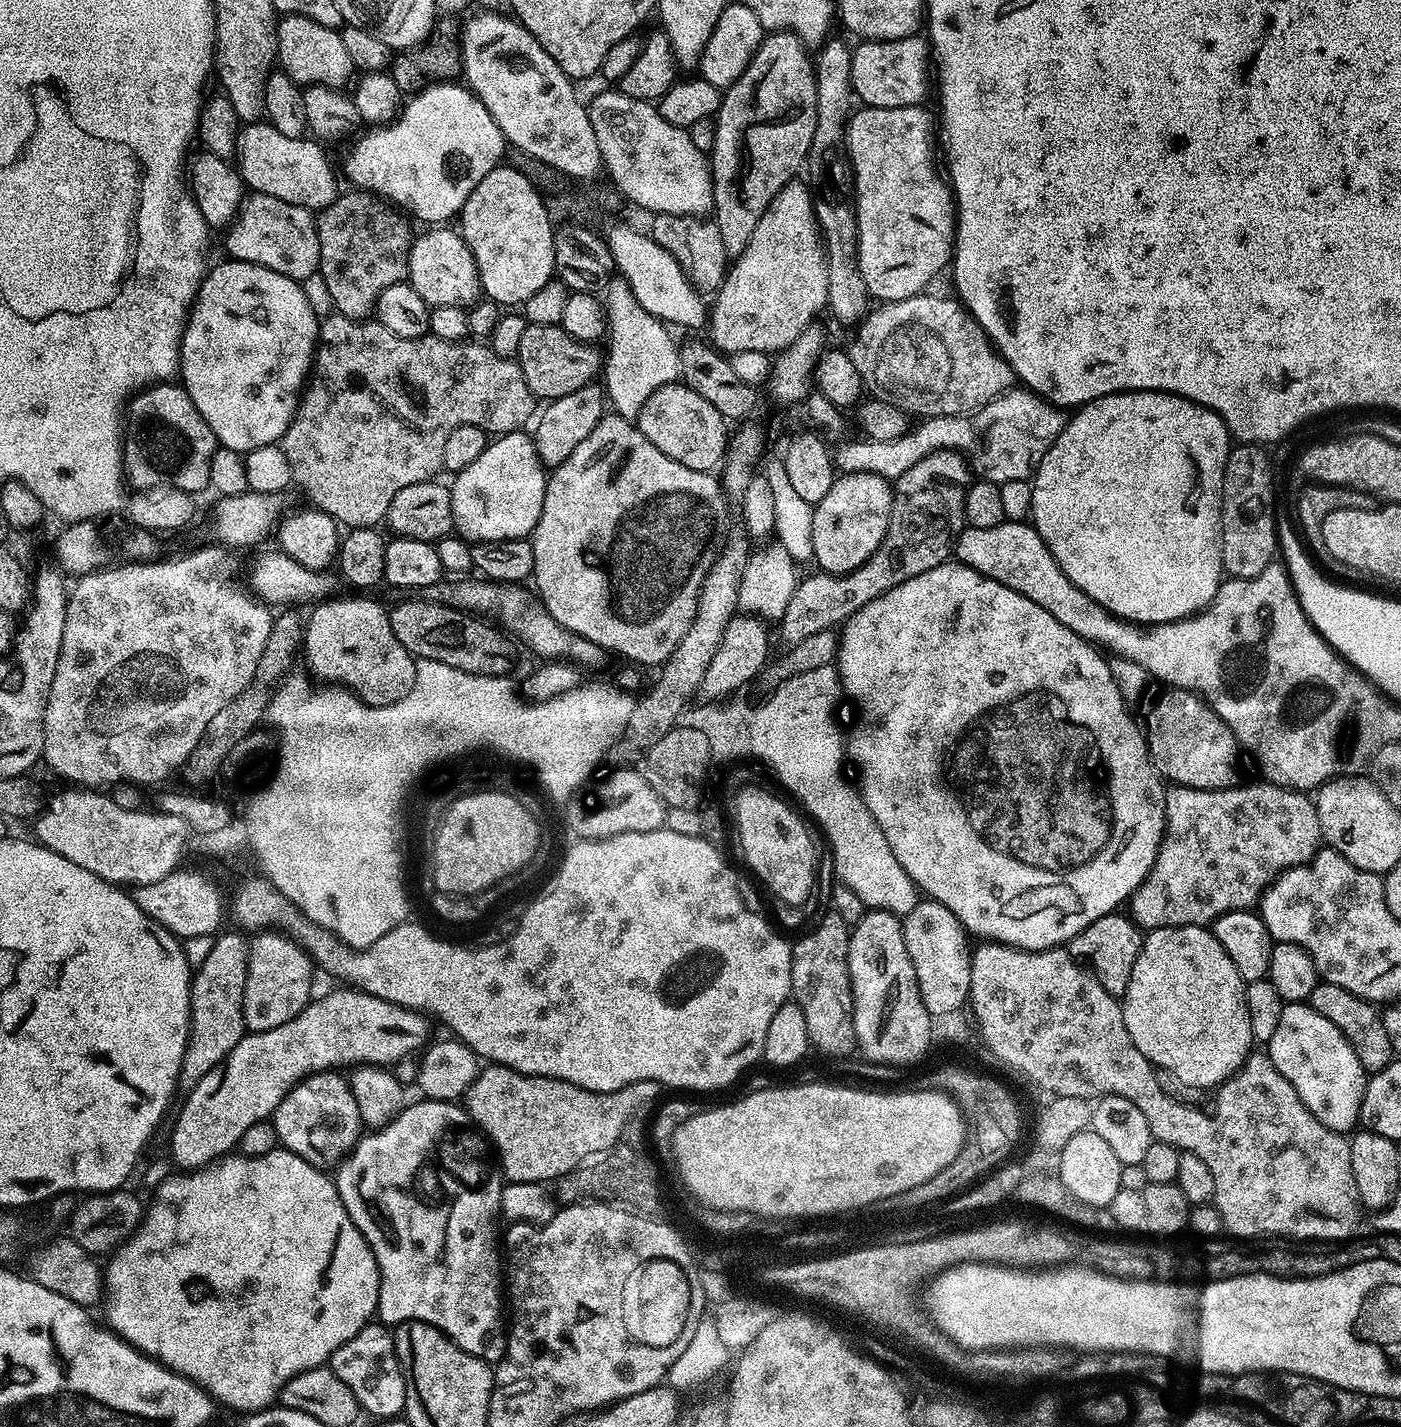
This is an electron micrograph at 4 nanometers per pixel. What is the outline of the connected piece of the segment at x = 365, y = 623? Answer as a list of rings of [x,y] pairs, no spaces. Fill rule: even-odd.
[[[352,594],[345,600],[329,598],[321,600],[311,609],[312,612],[306,616],[304,627],[304,637],[302,646],[306,650],[310,664],[314,671],[322,676],[326,676],[327,681],[335,682],[356,693],[365,704],[370,706],[386,706],[396,700],[400,700],[408,693],[408,688],[412,685],[414,674],[416,673],[416,660],[394,638],[394,630],[390,630],[390,618],[388,608],[380,605],[376,600],[363,600],[363,595]]]

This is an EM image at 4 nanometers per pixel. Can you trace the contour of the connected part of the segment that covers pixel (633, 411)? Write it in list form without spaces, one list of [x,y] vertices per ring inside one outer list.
[[[609,280],[602,303],[607,315],[608,340],[608,352],[606,348],[606,359],[602,364],[602,384],[611,407],[613,404],[616,407],[613,409],[625,418],[636,418],[654,390],[681,379],[678,344],[668,333],[671,332],[669,325],[650,314],[650,310],[645,310],[638,298],[634,298],[634,290],[630,290],[627,280]]]

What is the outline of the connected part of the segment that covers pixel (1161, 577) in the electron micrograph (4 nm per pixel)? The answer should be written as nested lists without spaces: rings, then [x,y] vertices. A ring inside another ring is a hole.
[[[1115,392],[1103,396],[1089,404],[1081,404],[1067,417],[1064,429],[1036,467],[1030,481],[1030,523],[1042,542],[1046,542],[1050,554],[1058,562],[1066,578],[1070,578],[1070,582],[1074,582],[1078,590],[1085,592],[1113,616],[1145,626],[1169,624],[1186,616],[1194,616],[1207,608],[1222,583],[1224,563],[1220,557],[1220,495],[1229,451],[1230,437],[1222,418],[1214,410],[1195,404],[1185,396],[1178,396],[1175,392]]]

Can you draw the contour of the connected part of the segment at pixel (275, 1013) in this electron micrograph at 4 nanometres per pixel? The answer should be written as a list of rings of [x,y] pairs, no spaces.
[[[276,930],[253,935],[248,945],[248,973],[244,983],[244,1027],[248,1032],[265,1032],[290,1022],[313,999],[312,957],[288,936]]]

